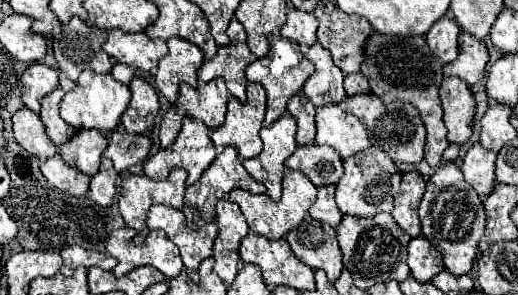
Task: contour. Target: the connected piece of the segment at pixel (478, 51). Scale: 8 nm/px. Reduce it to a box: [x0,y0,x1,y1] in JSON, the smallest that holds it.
[444,34,488,86]

